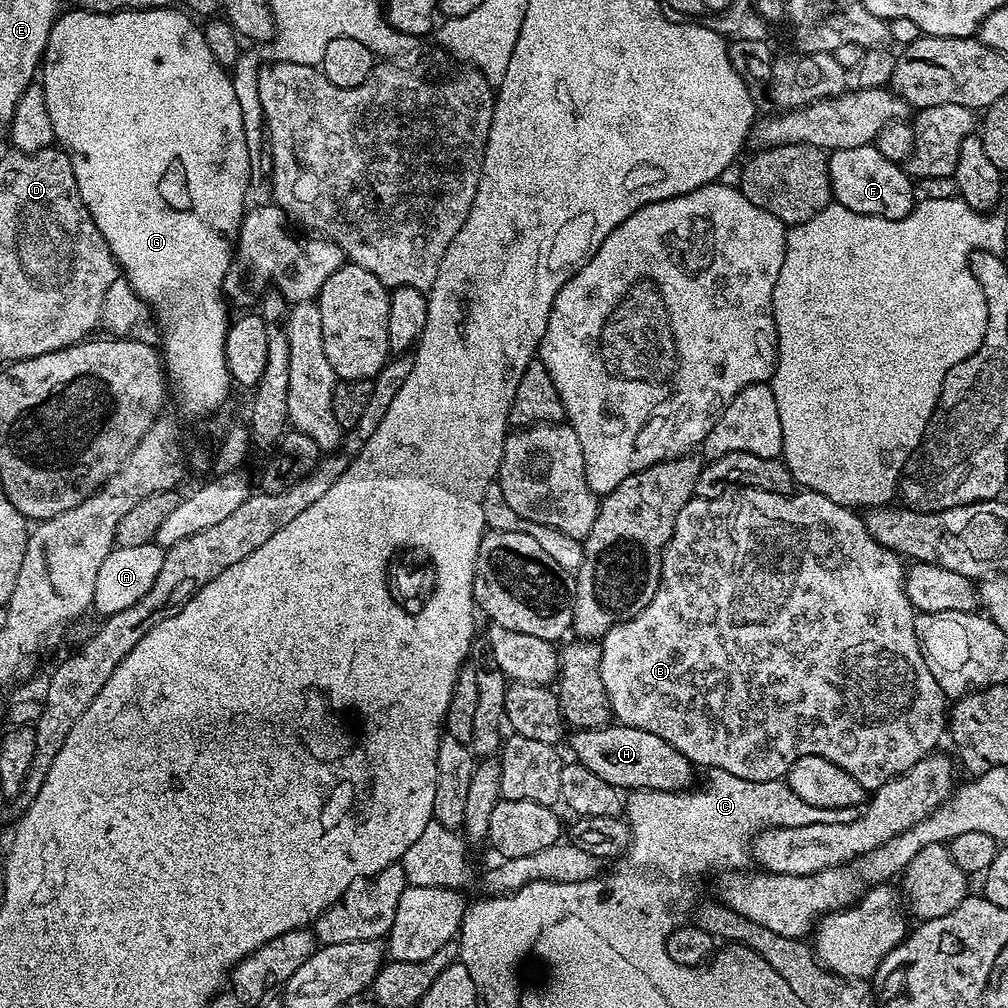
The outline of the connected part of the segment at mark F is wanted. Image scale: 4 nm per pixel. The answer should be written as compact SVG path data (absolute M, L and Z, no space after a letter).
M875 143L838 148L828 156L828 173L832 183L832 199L854 214L881 216L887 220L906 218L918 203L913 177L897 161L886 158Z

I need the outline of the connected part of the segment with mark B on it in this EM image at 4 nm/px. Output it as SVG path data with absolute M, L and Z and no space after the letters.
M739 488L735 490L724 490L720 497L713 500L690 499L686 506L676 515L674 530L670 542L664 547L664 557L662 558L662 574L658 582L658 590L654 590L654 598L642 614L630 618L624 624L615 624L610 631L599 641L602 650L602 686L606 686L608 701L612 707L612 715L621 724L629 724L638 730L650 730L650 734L658 734L674 750L678 750L685 758L701 769L707 770L717 768L726 770L726 774L734 774L734 778L746 778L750 782L766 782L767 780L779 780L787 777L788 769L798 758L807 756L817 756L826 758L834 762L834 766L840 766L855 778L865 790L875 790L881 788L886 780L892 780L896 776L903 776L906 770L910 770L924 756L931 756L937 751L936 743L940 740L940 735L946 732L946 697L944 691L934 682L934 674L930 674L930 666L926 666L924 655L920 649L920 643L914 630L914 622L917 613L912 607L910 598L904 589L904 574L906 571L901 557L892 552L886 546L882 546L870 534L870 530L864 525L863 519L853 509L844 508L838 502L826 498L817 492L807 490L797 491L795 494L784 495L782 493L770 493L766 490Z

